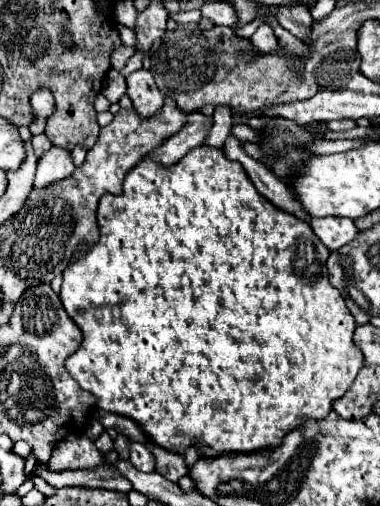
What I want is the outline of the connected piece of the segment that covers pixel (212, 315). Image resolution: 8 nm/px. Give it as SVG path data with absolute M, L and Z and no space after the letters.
M193 148L191 154L169 168L161 164L155 166L150 158L141 159L126 175L121 194L101 196L97 222L101 230L99 242L87 254L81 254L81 258L75 264L69 264L69 268L63 272L63 286L59 296L67 314L83 332L83 342L79 350L67 358L65 368L83 390L97 398L97 408L131 418L153 444L177 454L183 454L187 448L195 448L203 458L221 456L227 452L251 454L257 450L277 448L281 446L285 434L305 422L303 418L323 420L333 410L333 402L341 398L353 384L357 372L363 366L363 354L353 342L353 332L357 328L355 318L327 276L325 260L329 250L313 234L309 222L299 220L293 214L287 214L285 210L279 210L267 202L267 198L255 190L243 166L239 166L239 162L227 160L221 148Z

